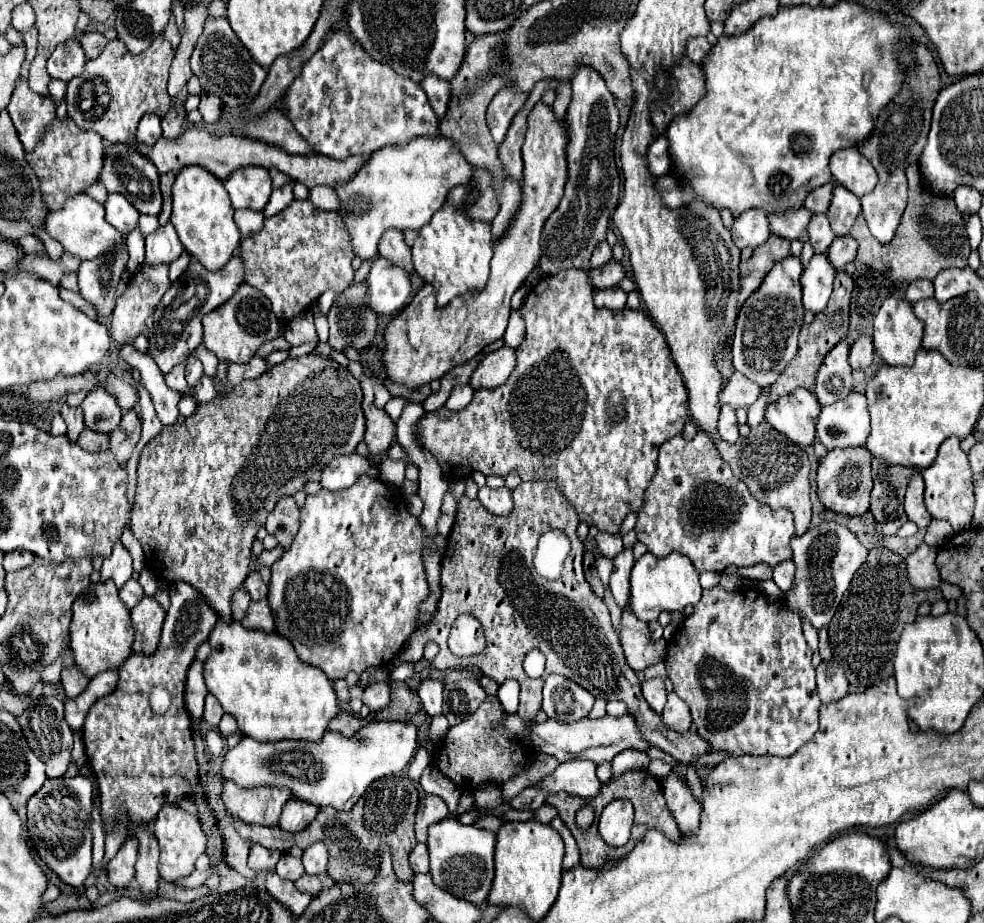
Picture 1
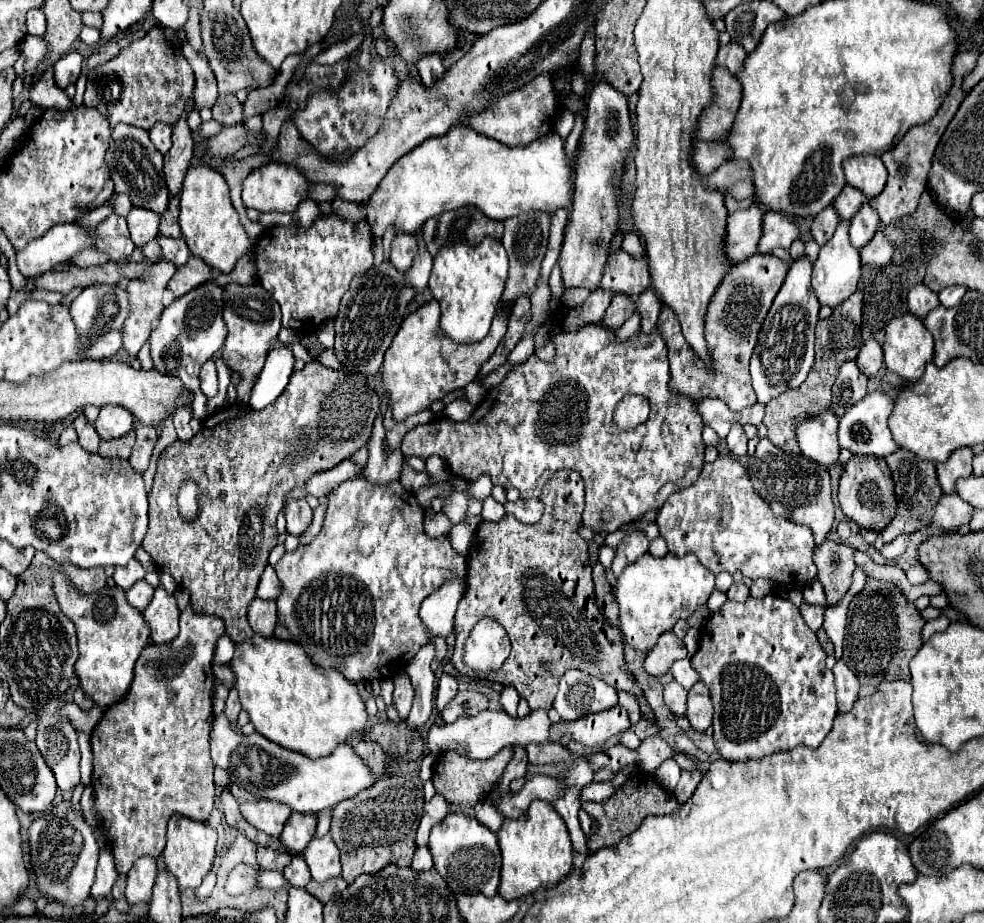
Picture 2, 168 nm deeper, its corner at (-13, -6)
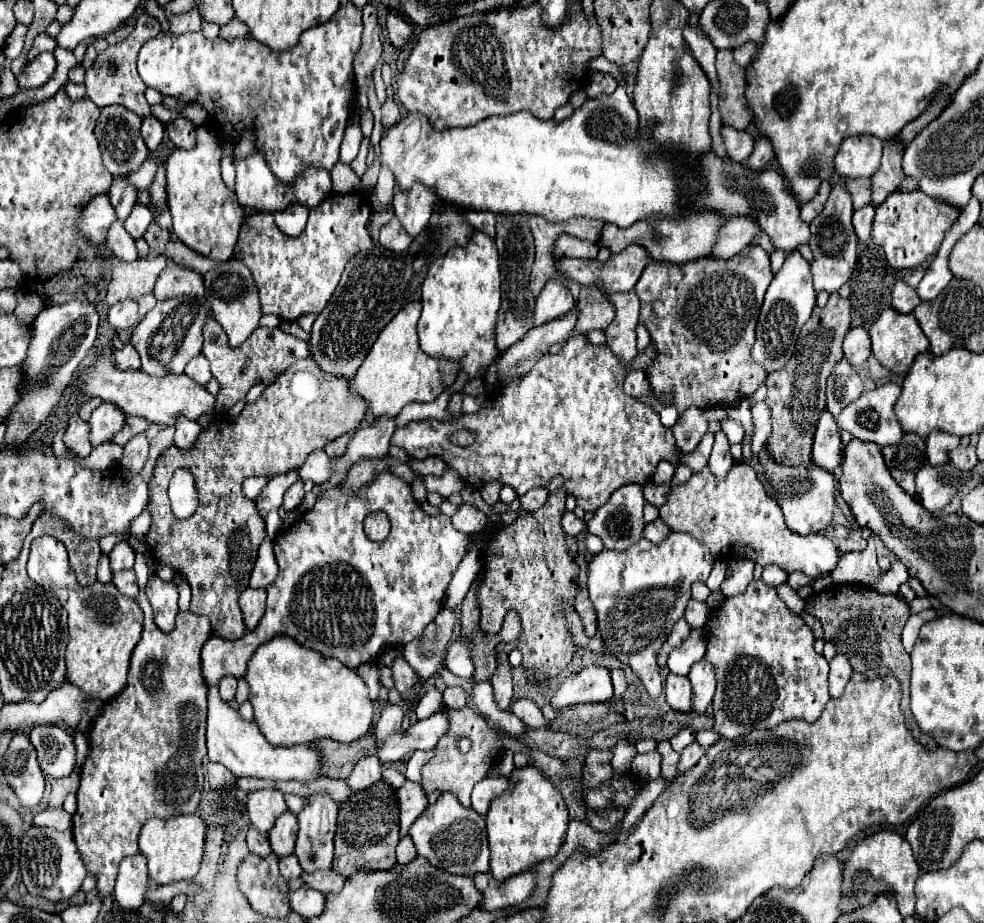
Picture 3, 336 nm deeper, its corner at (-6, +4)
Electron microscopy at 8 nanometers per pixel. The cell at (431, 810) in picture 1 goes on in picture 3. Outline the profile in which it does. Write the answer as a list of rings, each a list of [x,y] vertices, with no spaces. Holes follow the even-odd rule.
[[[406,782],[402,788],[398,788],[398,802],[400,802],[400,838],[408,836],[410,826],[414,820],[420,818],[422,810],[426,810],[428,796],[416,782]]]

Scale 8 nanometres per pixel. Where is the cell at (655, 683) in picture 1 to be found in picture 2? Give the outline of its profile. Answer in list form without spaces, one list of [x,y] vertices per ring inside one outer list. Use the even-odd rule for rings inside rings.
[[[669,682],[665,686],[665,704],[675,716],[685,716],[687,712],[687,690],[679,682]]]

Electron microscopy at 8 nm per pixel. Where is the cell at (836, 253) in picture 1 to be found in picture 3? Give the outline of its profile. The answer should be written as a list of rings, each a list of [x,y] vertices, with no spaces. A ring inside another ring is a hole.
[[[892,192],[884,204],[876,208],[876,218],[872,226],[872,240],[884,248],[886,256],[890,258],[892,268],[914,268],[920,266],[924,260],[934,256],[940,248],[946,228],[958,218],[958,208],[934,200],[924,192]]]

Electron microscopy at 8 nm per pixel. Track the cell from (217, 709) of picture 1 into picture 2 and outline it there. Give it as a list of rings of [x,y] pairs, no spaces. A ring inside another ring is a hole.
[[[231,688],[229,690],[229,698],[227,698],[227,704],[225,704],[225,714],[227,718],[235,724],[237,722],[237,714],[241,712],[241,702],[239,702],[239,696],[237,696],[237,690]]]

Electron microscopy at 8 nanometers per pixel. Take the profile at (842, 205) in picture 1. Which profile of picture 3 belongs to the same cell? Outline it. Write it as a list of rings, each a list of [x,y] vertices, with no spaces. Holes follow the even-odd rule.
[[[864,206],[860,210],[854,210],[852,216],[852,226],[854,232],[858,236],[860,242],[866,242],[870,238],[870,230],[872,230],[872,222],[874,222],[874,206]]]

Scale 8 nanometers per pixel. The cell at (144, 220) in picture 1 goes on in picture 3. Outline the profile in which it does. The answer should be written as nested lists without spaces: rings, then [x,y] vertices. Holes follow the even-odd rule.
[[[114,222],[108,230],[104,248],[108,248],[112,254],[116,254],[116,258],[120,260],[136,260],[138,258],[138,250],[136,250],[136,242],[134,238],[124,230],[122,222]]]

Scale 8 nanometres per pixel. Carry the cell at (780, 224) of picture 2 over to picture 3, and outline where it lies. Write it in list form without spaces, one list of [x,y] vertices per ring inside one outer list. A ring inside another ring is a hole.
[[[736,216],[736,218],[728,220],[726,226],[722,226],[714,252],[710,256],[712,258],[732,258],[732,256],[740,254],[742,250],[746,250],[760,232],[762,232],[762,228],[758,226],[758,222],[754,218]]]

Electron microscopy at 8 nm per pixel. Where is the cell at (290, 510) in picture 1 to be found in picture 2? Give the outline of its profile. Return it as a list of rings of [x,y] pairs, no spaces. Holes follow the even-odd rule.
[[[305,498],[291,500],[287,504],[287,532],[289,534],[301,536],[311,524],[311,520],[313,520],[313,510]]]

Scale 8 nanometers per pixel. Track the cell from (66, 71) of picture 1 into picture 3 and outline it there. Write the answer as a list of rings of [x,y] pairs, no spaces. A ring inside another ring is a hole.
[[[42,52],[32,64],[26,64],[24,72],[18,76],[20,88],[38,88],[48,82],[48,78],[56,70],[56,56],[54,52]]]

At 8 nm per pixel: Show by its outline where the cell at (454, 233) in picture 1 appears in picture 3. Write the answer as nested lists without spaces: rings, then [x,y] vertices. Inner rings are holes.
[[[478,232],[470,238],[466,246],[452,246],[446,256],[438,258],[434,268],[430,268],[422,284],[422,316],[418,322],[420,346],[426,354],[436,358],[452,358],[462,362],[462,370],[470,376],[476,376],[480,368],[486,368],[496,358],[496,312],[501,305],[501,270],[498,262],[498,250],[494,238],[484,232]]]

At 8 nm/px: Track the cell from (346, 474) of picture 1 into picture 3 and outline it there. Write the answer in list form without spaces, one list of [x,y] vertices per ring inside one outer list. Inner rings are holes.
[[[290,470],[286,474],[278,474],[274,478],[270,478],[268,486],[262,490],[262,494],[256,498],[256,506],[258,506],[258,512],[266,518],[266,514],[272,510],[272,508],[280,508],[282,506],[282,496],[284,492],[294,484],[298,482],[298,470]]]

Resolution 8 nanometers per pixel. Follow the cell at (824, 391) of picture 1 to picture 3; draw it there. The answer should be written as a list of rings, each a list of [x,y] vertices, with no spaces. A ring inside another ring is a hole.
[[[842,360],[834,366],[828,386],[826,386],[826,408],[836,418],[844,406],[854,402],[864,390],[864,384],[860,376],[852,370],[852,366]]]

